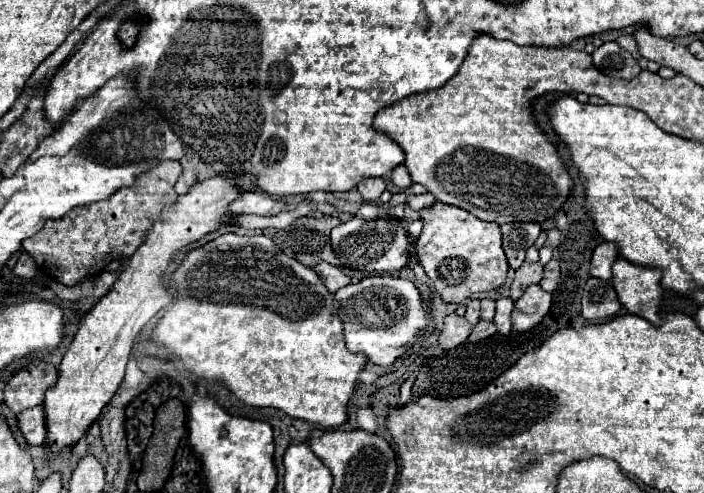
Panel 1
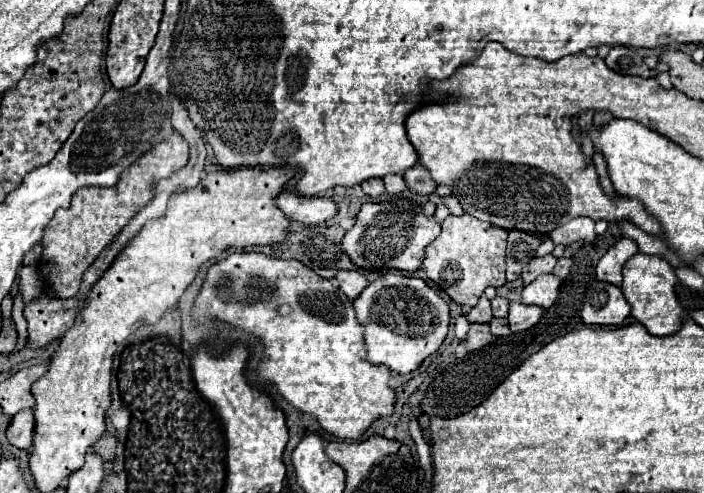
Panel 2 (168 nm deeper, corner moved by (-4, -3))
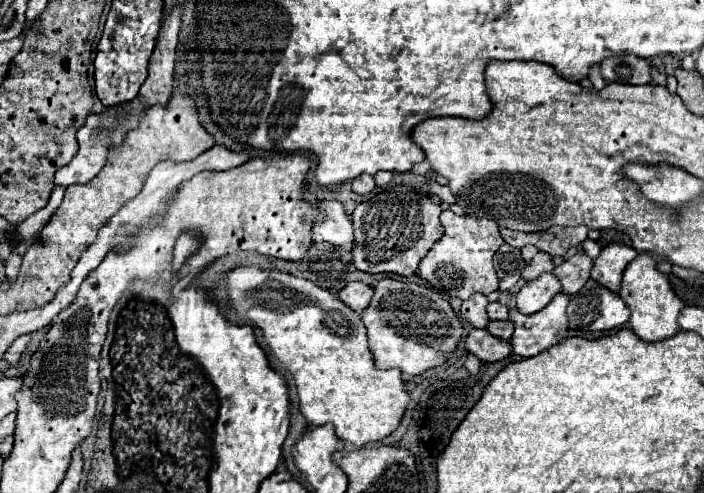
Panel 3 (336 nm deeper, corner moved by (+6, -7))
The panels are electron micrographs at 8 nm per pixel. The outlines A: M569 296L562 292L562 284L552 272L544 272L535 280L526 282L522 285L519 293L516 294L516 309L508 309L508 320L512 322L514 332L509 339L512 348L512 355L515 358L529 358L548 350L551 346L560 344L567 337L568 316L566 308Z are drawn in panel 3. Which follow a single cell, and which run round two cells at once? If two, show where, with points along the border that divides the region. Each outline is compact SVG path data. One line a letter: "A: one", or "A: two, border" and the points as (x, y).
A: two, border (561, 290), (537, 311), (525, 314), (516, 309)

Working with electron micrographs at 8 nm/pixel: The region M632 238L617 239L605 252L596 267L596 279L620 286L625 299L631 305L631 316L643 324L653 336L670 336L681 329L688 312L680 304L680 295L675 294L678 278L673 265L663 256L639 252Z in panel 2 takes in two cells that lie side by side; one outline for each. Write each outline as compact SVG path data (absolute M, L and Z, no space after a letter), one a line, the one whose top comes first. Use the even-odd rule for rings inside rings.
M632 238L617 239L605 252L596 267L596 279L620 286L623 282L622 271L625 263L639 252L637 242Z
M642 252L634 254L622 271L623 282L620 288L625 299L631 305L631 316L643 324L653 336L670 336L681 329L688 312L680 304L680 295L675 294L678 278L675 268L663 256L647 255Z

